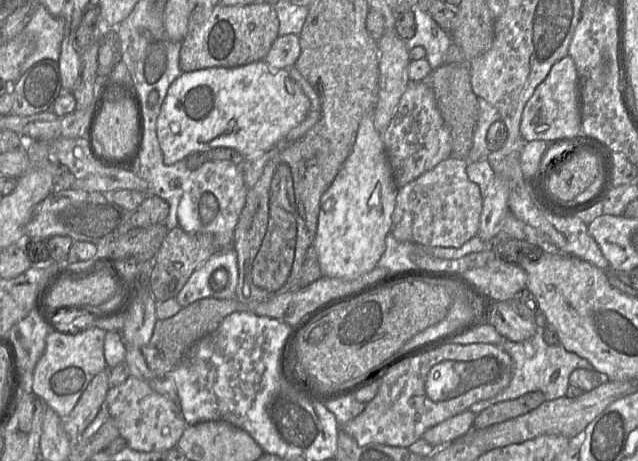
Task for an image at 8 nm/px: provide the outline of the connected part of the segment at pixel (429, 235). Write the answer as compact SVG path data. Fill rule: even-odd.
M448 158L397 189L390 232L401 242L425 247L459 248L479 229L482 194L466 174L467 159Z

